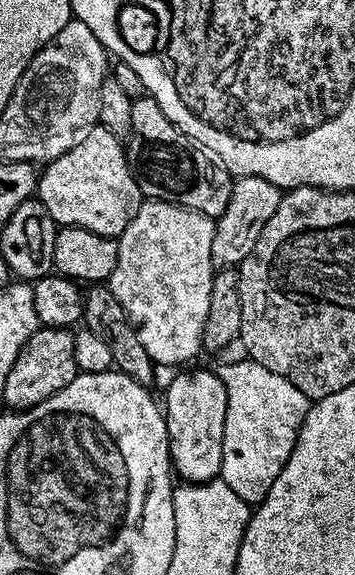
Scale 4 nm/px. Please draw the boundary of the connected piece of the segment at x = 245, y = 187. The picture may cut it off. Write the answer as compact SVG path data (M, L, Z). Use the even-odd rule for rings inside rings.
M237 177L234 180L231 199L227 199L223 215L216 218L215 239L211 239L211 255L217 269L240 266L241 261L251 255L251 247L255 247L259 231L263 231L267 219L275 215L275 207L279 207L282 196L281 186L262 177Z

